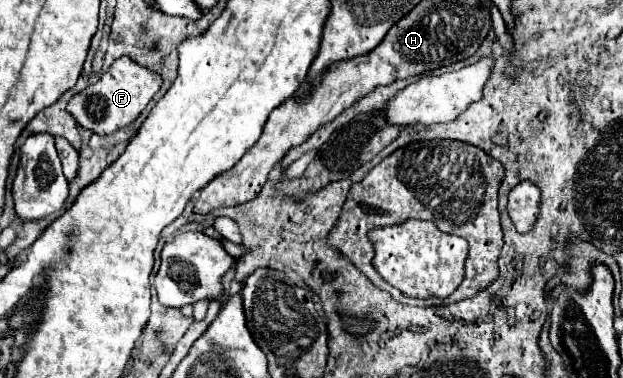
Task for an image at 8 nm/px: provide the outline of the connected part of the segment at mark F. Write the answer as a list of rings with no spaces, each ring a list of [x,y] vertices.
[[[122,56],[102,74],[102,78],[96,84],[74,94],[66,110],[74,116],[74,120],[82,128],[96,132],[100,136],[108,136],[118,128],[124,128],[130,122],[134,122],[140,116],[140,112],[146,108],[146,104],[152,100],[152,96],[160,90],[160,86],[162,86],[160,76],[148,72],[148,68],[136,64],[134,60]]]

